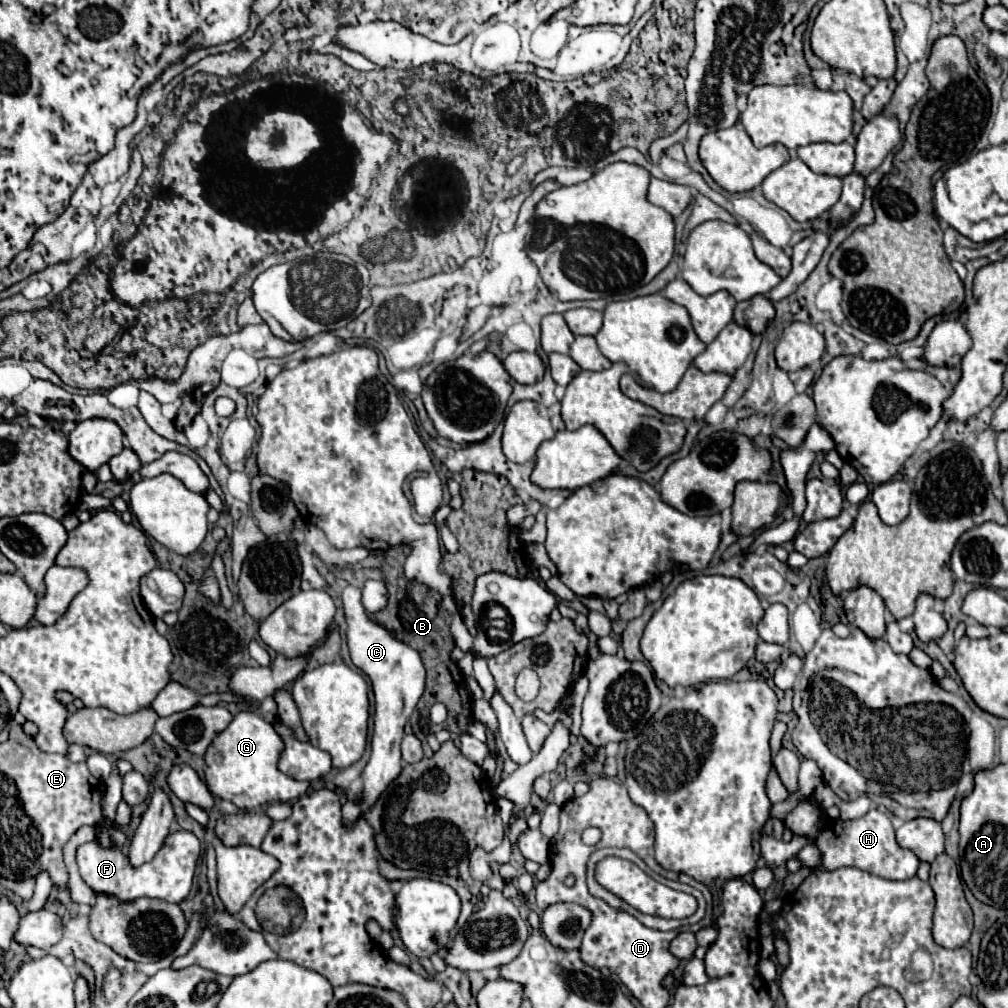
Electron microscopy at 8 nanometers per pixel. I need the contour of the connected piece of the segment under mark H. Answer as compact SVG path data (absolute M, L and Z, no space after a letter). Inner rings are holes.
M809 802L797 804L793 812L787 814L785 826L797 834L809 836L815 846L821 850L821 866L825 870L837 870L839 866L855 866L859 870L865 870L873 876L881 876L887 880L907 880L917 874L919 858L907 850L901 848L895 840L895 828L885 812L879 808L871 808L865 816L849 822L841 820L831 820L827 818L817 806ZM817 818L817 820L813 820Z

